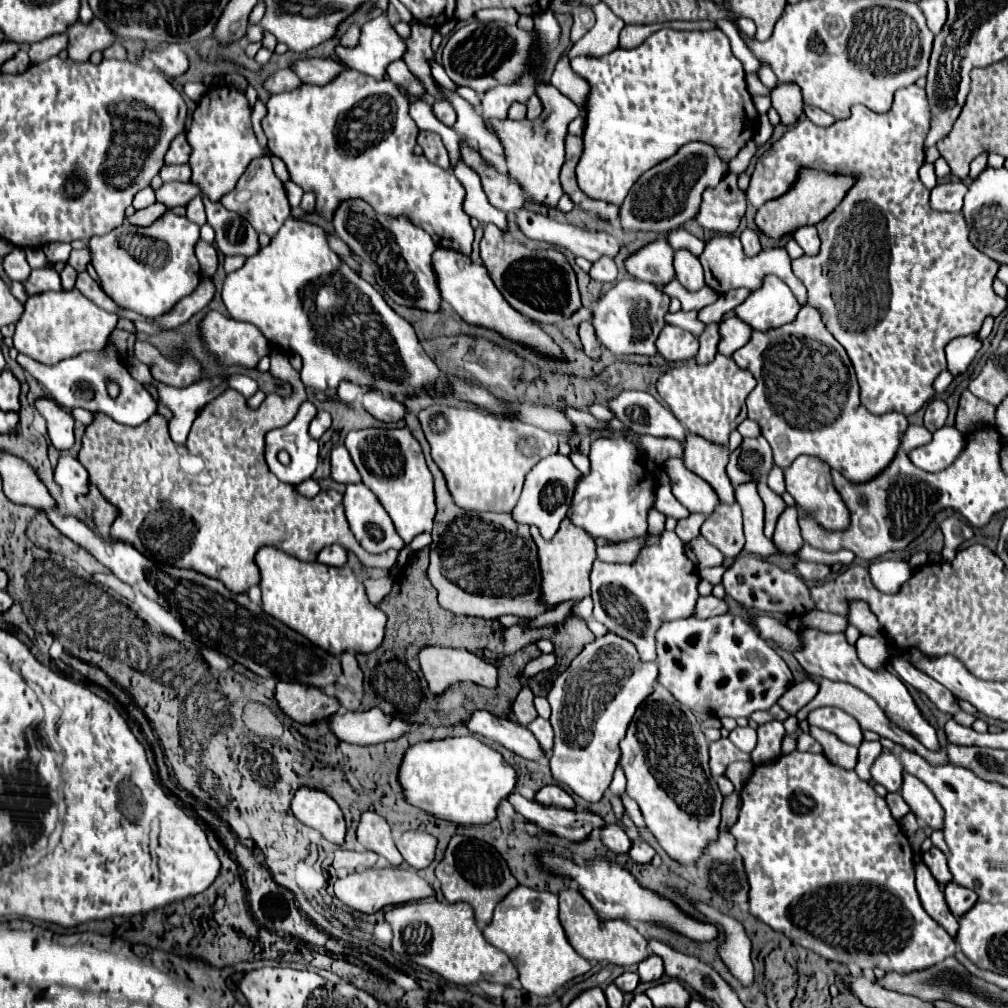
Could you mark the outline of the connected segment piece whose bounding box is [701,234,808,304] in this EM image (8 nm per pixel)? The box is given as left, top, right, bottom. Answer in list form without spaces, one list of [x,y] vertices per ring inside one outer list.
[[[730,234],[730,236],[714,236],[712,240],[706,242],[704,246],[704,252],[701,254],[702,266],[704,266],[704,276],[706,276],[706,284],[710,288],[714,288],[716,292],[728,292],[728,290],[736,290],[740,286],[748,288],[748,290],[756,290],[760,284],[762,284],[762,278],[766,274],[776,274],[778,278],[782,278],[790,288],[792,292],[796,294],[798,302],[800,304],[806,304],[806,298],[808,298],[808,292],[806,292],[806,286],[796,278],[796,274],[792,272],[792,266],[790,266],[790,256],[786,252],[786,248],[782,246],[776,246],[776,248],[764,248],[762,252],[758,252],[756,256],[746,256],[744,254],[744,248],[742,248],[742,242],[738,236]]]

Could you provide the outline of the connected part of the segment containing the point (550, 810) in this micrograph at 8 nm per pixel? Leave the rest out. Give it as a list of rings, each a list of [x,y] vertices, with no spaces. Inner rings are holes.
[[[526,800],[526,820],[538,824],[540,828],[566,838],[566,840],[584,840],[592,828],[602,828],[604,822],[600,816],[592,814],[592,812],[584,812],[578,814],[576,810],[566,810],[566,808],[556,808],[556,806],[542,806],[536,800]],[[584,820],[586,824],[580,828],[574,828],[572,824]]]

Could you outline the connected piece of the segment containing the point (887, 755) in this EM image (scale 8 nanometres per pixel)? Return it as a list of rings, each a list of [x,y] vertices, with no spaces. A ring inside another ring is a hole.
[[[882,752],[874,760],[870,772],[872,772],[872,780],[882,784],[888,792],[898,792],[900,790],[904,768],[902,768],[902,762],[900,762],[896,752]]]

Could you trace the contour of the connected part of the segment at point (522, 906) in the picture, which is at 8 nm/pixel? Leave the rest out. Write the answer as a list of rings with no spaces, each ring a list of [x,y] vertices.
[[[528,886],[514,888],[496,906],[492,922],[482,932],[492,946],[512,960],[524,990],[536,996],[550,996],[568,980],[586,974],[592,968],[592,964],[570,946],[558,920],[558,896],[552,892],[532,890]]]

